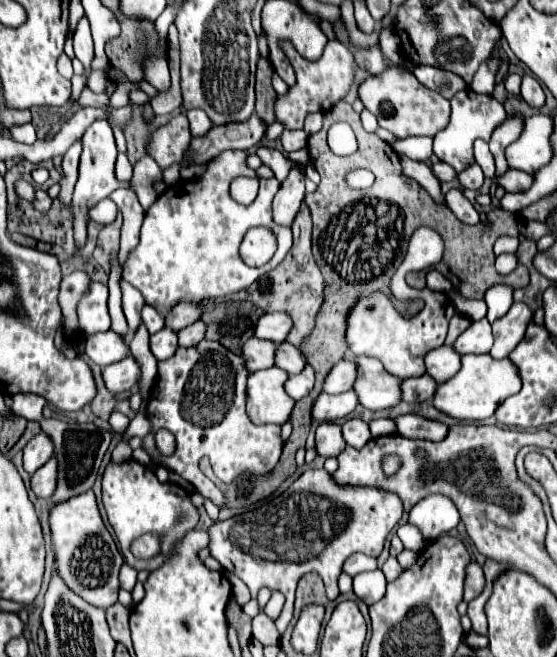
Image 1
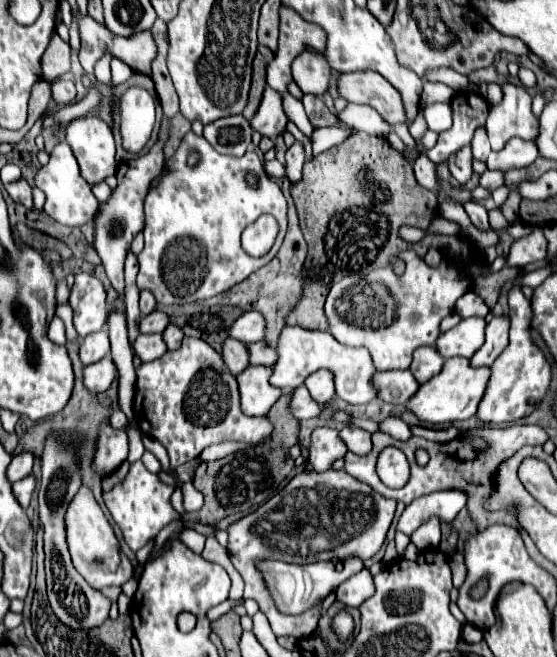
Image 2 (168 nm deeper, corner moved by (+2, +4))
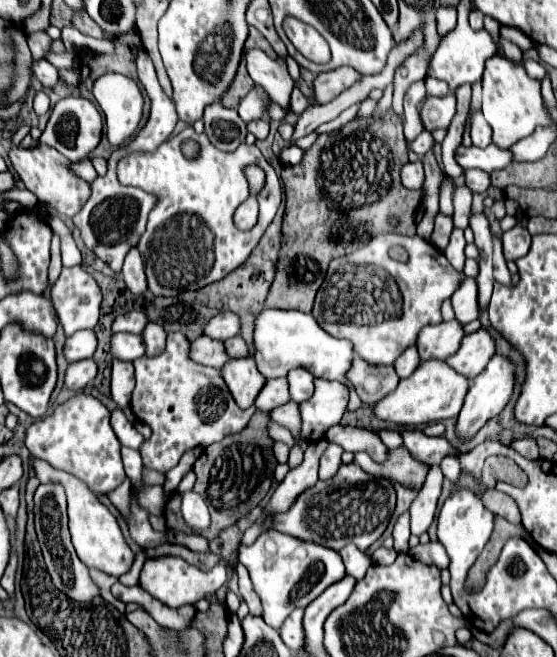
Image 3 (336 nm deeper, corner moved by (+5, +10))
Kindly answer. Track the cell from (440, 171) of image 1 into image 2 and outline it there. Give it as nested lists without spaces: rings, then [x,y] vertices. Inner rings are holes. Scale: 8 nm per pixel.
[[[420,155],[416,161],[414,161],[414,177],[416,181],[430,189],[430,191],[436,191],[438,189],[438,181],[436,181],[436,165],[432,165],[426,155]]]

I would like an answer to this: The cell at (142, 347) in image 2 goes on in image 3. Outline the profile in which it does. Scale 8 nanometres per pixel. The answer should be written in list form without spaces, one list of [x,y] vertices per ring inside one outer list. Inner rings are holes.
[[[115,333],[111,339],[111,353],[121,361],[135,361],[145,355],[145,343],[141,341],[141,335]]]

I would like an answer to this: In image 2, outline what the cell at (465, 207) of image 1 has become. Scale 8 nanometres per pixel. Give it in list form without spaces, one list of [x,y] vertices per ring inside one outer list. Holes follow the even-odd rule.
[[[468,201],[468,203],[464,203],[464,209],[466,209],[466,213],[470,215],[472,223],[474,223],[480,231],[490,231],[488,211],[486,211],[480,203],[476,203],[476,201]]]

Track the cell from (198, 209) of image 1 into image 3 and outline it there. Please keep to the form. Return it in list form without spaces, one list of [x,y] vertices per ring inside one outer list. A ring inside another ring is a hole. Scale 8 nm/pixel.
[[[193,127],[161,143],[155,153],[131,153],[117,165],[117,175],[121,183],[131,183],[157,197],[157,205],[149,213],[147,231],[137,247],[145,261],[149,291],[159,297],[177,297],[183,291],[203,289],[241,267],[273,221],[283,195],[277,173],[255,145],[241,143],[235,153],[221,153],[209,143],[205,133],[197,135]],[[185,139],[193,139],[201,145],[201,155],[195,161],[181,155],[179,145]],[[245,165],[259,165],[267,175],[267,183],[257,195],[259,219],[249,231],[237,229],[233,221],[235,209],[249,197],[247,179],[243,175]]]

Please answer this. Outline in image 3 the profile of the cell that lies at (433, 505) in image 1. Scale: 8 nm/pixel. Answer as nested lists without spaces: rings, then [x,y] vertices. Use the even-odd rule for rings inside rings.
[[[405,511],[399,519],[397,519],[397,523],[395,523],[395,527],[393,527],[393,537],[395,537],[395,551],[397,553],[407,553],[409,551],[409,547],[407,547],[407,543],[409,543],[409,511]]]

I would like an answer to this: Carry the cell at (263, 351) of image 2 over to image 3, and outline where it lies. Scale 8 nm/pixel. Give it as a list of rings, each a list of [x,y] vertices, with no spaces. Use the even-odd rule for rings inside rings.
[[[241,335],[231,337],[229,341],[225,341],[225,345],[227,345],[227,351],[229,351],[229,357],[247,357],[249,355],[249,347],[243,341]]]

